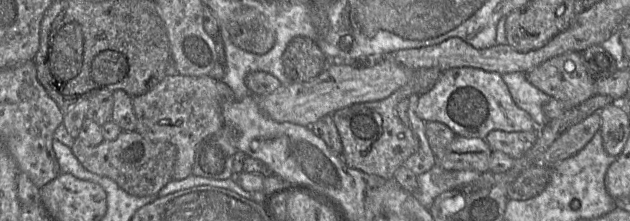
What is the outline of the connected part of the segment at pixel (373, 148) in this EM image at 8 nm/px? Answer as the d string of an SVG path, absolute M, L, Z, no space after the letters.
M422 68L413 72L409 81L379 101L356 103L332 114L343 145L342 159L348 167L362 171L367 177L393 179L397 169L419 147L419 139L397 115L398 103L413 94L423 95L430 91L443 71L437 68Z

